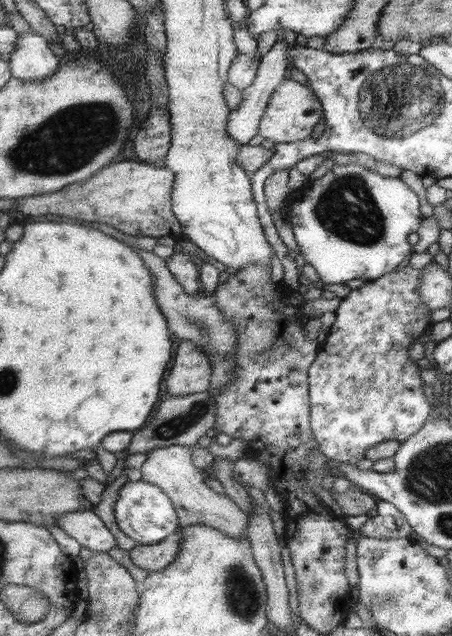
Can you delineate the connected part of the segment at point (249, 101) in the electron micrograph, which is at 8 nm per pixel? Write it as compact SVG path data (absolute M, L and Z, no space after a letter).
M278 36L276 39L275 44L270 48L269 52L261 56L257 66L257 72L253 78L253 84L241 92L242 100L240 101L240 105L238 105L237 109L230 111L229 118L226 121L226 134L228 134L230 138L238 140L240 145L246 145L252 136L258 134L260 117L268 104L270 95L272 95L274 89L288 77L288 62L285 50L286 42L283 36Z

